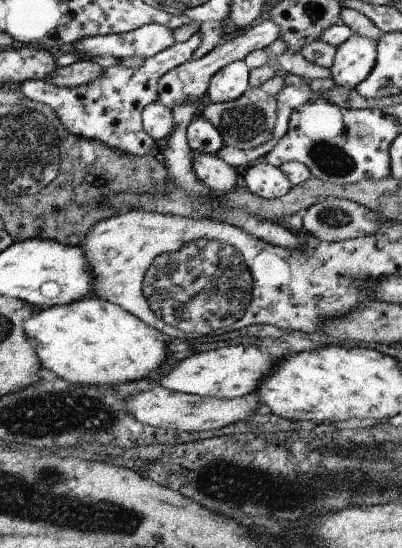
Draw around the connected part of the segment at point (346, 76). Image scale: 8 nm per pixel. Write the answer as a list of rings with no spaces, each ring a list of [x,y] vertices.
[[[352,34],[336,48],[335,61],[329,67],[336,86],[354,89],[376,65],[378,40]]]

